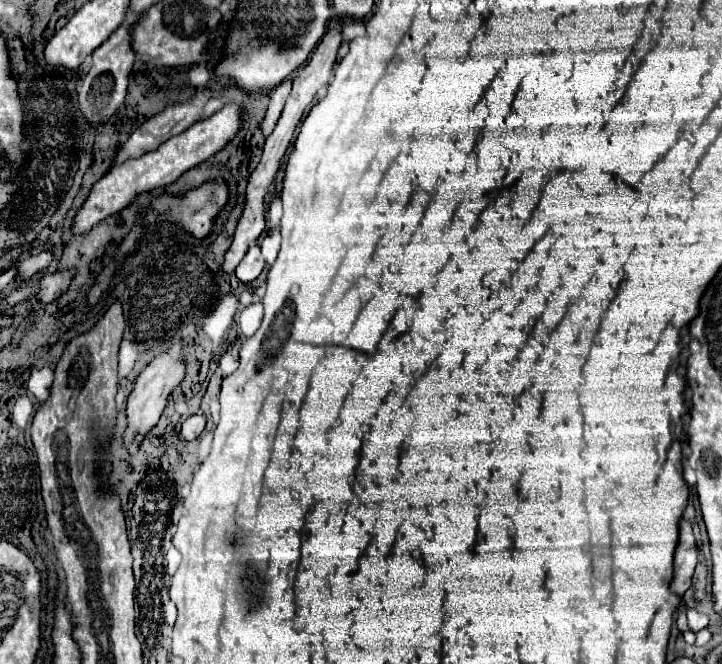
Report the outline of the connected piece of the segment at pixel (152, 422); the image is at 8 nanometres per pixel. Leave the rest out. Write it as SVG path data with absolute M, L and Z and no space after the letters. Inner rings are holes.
M163 351L161 355L157 355L137 377L135 387L129 395L127 401L127 429L125 429L125 445L129 447L129 453L135 453L139 447L139 441L135 441L135 435L145 435L151 427L157 425L167 397L171 395L171 391L183 381L185 377L185 361L183 359L175 359L169 355L169 351Z

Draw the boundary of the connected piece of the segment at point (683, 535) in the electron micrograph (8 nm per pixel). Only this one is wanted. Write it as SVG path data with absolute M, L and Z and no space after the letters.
M687 521L679 523L679 543L675 547L673 557L673 579L671 579L671 591L677 595L683 595L691 587L693 571L697 565L697 555L693 551L695 539L691 533L691 525Z

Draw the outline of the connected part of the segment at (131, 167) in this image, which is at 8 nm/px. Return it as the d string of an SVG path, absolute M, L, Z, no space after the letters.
M225 105L217 113L213 113L211 117L193 123L183 133L179 133L173 139L161 143L155 151L145 153L139 159L129 159L119 167L113 167L105 177L101 177L91 187L85 203L79 207L77 215L73 217L71 233L73 235L85 235L97 223L107 219L109 215L115 215L121 209L125 209L137 195L153 191L153 189L163 189L165 185L171 185L179 175L193 169L197 163L209 159L213 153L217 153L221 147L225 147L237 135L239 127L241 127L241 109L237 105Z

